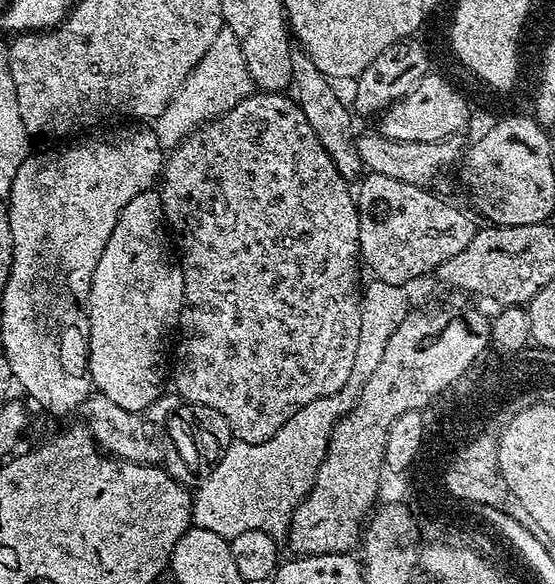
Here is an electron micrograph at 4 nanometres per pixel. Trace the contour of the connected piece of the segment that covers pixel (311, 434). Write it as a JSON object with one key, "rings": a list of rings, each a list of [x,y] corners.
{"rings":[[[309,401],[309,405],[293,413],[293,417],[289,417],[289,421],[285,421],[285,425],[281,425],[281,429],[277,429],[273,437],[260,443],[232,442],[230,449],[222,452],[214,460],[215,468],[204,477],[203,484],[197,489],[194,488],[192,524],[197,527],[208,527],[210,531],[215,531],[228,541],[237,533],[245,533],[245,529],[261,529],[272,533],[286,532],[295,507],[315,484],[315,474],[325,457],[335,428],[335,422],[331,419],[333,415],[325,413],[329,411],[322,401]]]}

